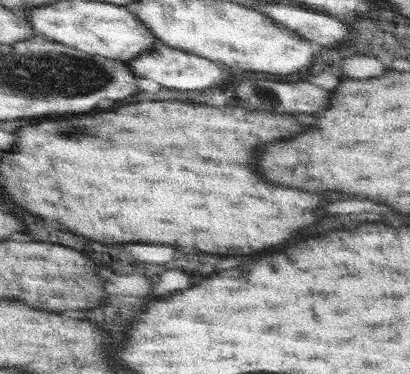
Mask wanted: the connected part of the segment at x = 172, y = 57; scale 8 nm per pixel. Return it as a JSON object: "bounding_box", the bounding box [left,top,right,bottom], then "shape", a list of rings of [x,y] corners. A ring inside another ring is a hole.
{"bounding_box":[126,44,230,89],"shape":[[[164,44],[126,63],[130,65],[130,70],[138,71],[138,75],[152,79],[156,83],[162,83],[164,87],[170,87],[170,89],[214,89],[230,81],[230,73],[220,65],[216,65],[213,60]]]}

